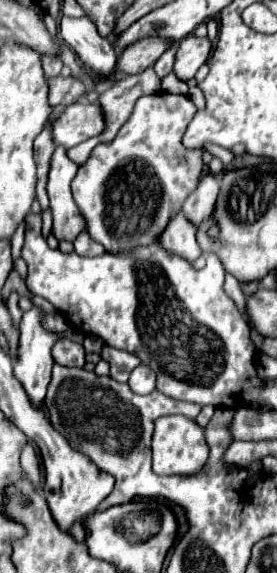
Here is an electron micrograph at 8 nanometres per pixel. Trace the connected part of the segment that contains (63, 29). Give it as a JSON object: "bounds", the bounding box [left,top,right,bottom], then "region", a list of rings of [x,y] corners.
{"bounds":[59,17,117,75],"region":[[[61,17],[59,37],[77,53],[79,61],[97,75],[109,75],[117,65],[115,47],[99,37],[97,27],[87,17]]]}

